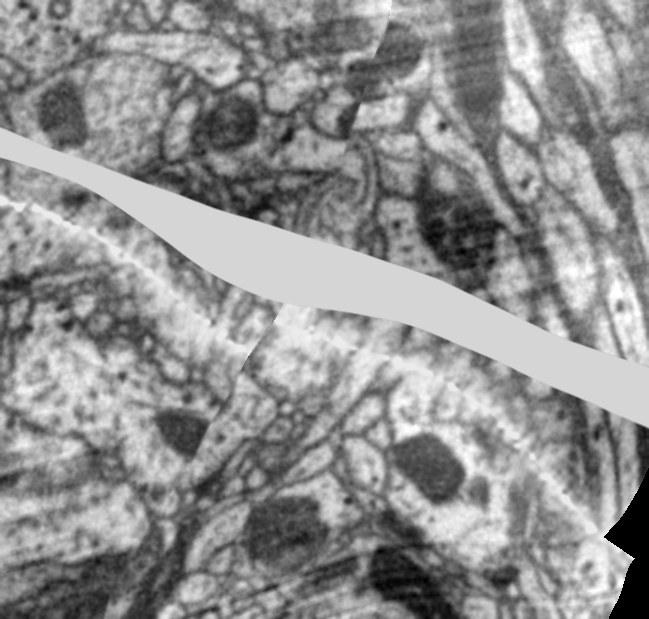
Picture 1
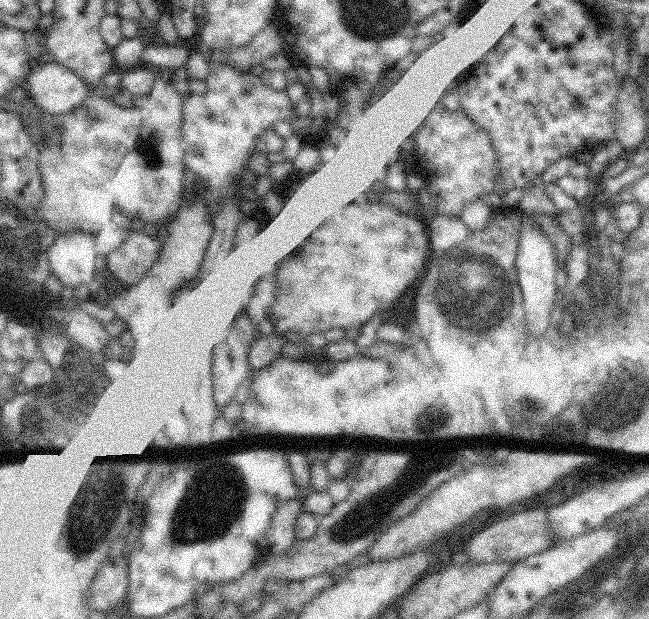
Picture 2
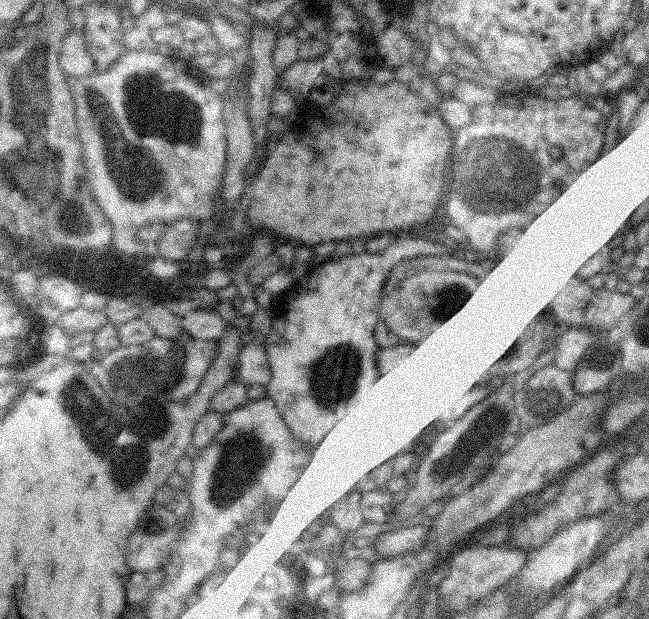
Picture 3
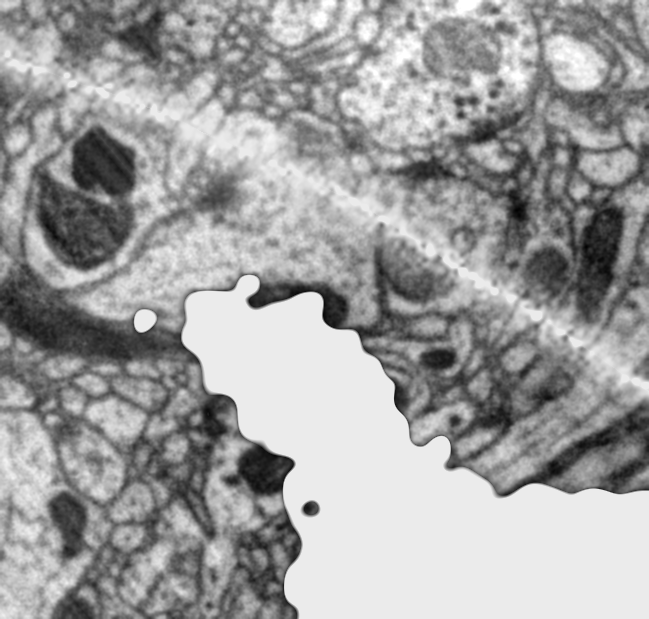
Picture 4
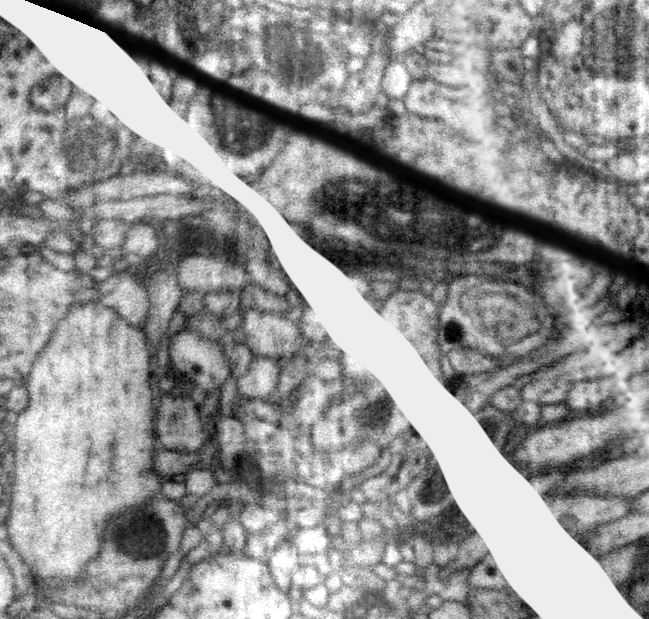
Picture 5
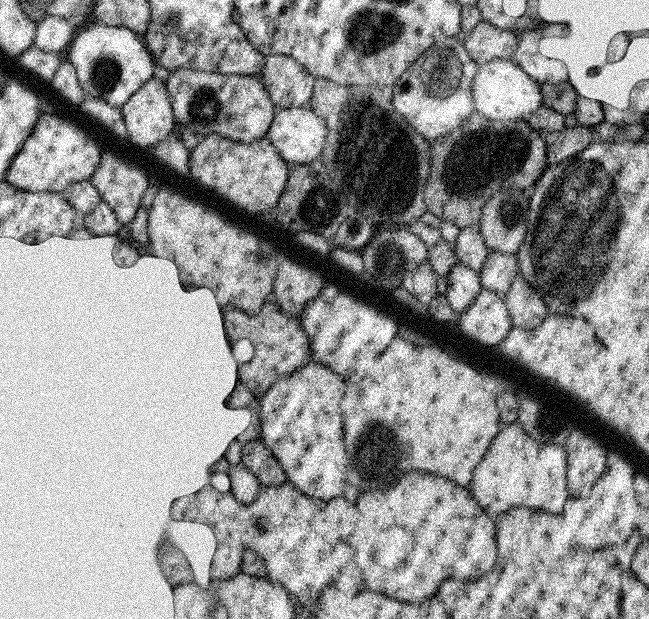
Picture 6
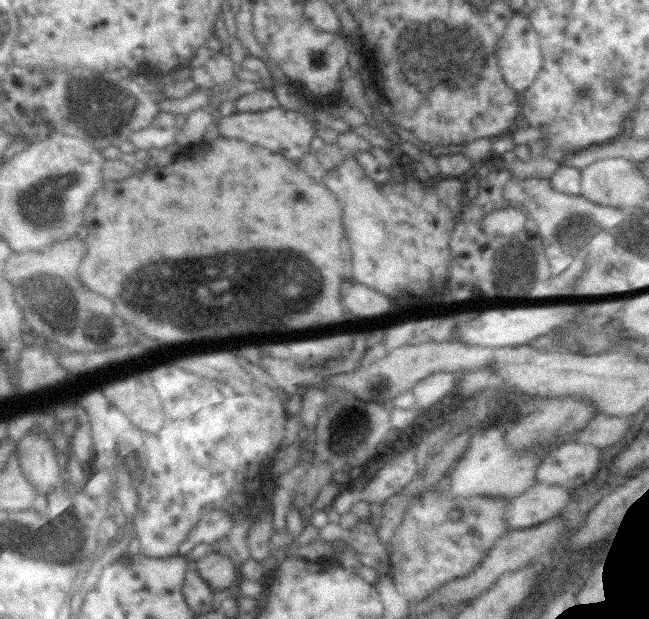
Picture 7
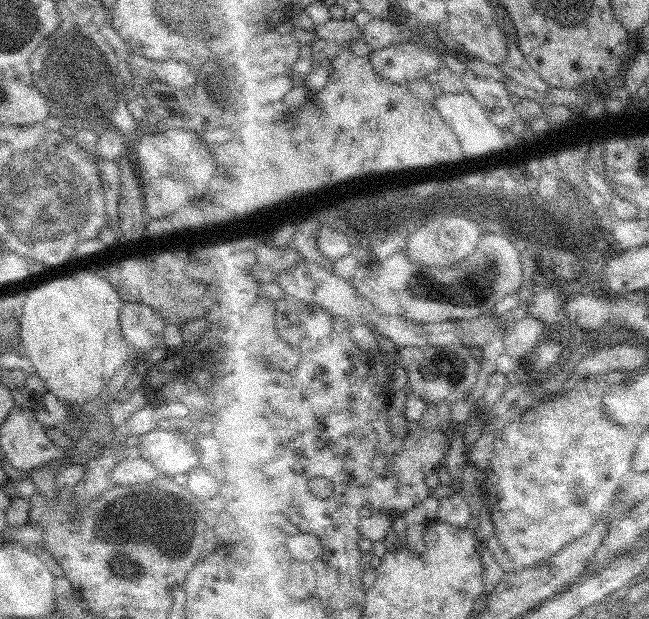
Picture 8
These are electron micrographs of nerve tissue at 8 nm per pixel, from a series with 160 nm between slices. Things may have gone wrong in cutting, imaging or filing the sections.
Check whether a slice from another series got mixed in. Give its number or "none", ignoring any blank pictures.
6

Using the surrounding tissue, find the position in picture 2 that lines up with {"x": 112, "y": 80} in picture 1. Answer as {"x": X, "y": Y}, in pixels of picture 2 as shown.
{"x": 495, "y": 165}

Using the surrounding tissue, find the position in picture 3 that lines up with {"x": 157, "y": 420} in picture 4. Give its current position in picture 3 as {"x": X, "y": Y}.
{"x": 229, "y": 326}

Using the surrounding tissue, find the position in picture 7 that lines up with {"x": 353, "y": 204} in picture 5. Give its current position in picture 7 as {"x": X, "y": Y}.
{"x": 158, "y": 295}

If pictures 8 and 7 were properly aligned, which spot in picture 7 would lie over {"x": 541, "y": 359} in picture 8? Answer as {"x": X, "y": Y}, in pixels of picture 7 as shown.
{"x": 441, "y": 408}

